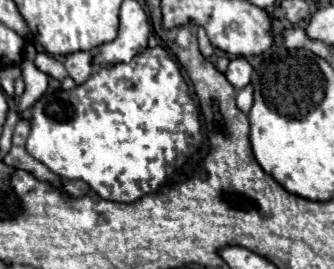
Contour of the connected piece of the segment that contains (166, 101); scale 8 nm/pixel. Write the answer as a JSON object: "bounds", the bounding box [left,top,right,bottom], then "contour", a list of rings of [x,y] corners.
{"bounds":[28,48,200,202],"contour":[[[146,48],[128,64],[100,68],[72,90],[46,92],[30,108],[28,154],[62,180],[84,180],[104,200],[134,202],[164,186],[174,172],[200,148],[200,120],[178,64],[162,48]]]}

